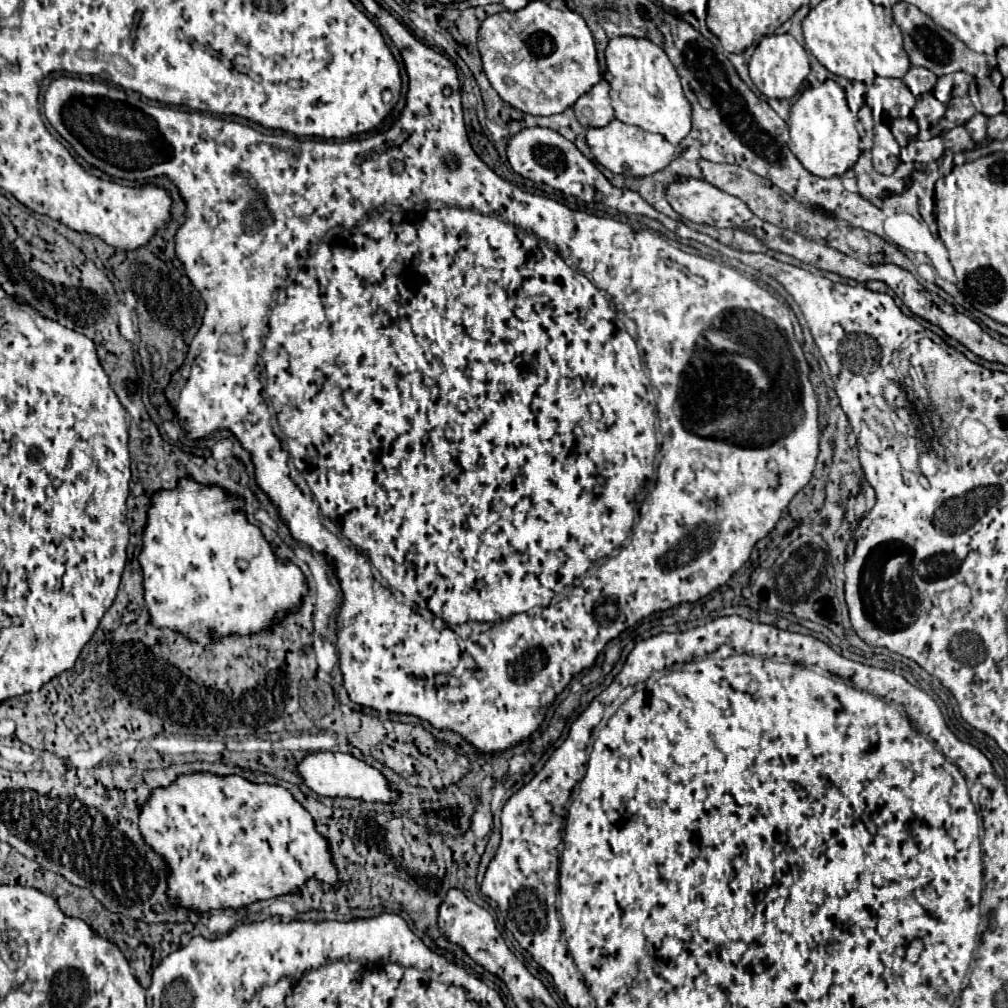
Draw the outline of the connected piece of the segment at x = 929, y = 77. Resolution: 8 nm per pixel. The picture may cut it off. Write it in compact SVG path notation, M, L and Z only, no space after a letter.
M910 67L908 73L902 77L902 81L908 85L908 89L918 97L922 93L928 93L936 85L936 75L928 71L926 67Z

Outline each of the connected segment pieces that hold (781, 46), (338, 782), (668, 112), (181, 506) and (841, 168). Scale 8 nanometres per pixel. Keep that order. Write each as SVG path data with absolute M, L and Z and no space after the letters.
M766 35L750 59L750 77L756 89L768 99L790 99L798 93L806 75L810 73L810 63L804 47L792 35Z
M316 751L304 755L304 759L294 767L294 771L302 777L302 781L318 795L322 797L350 797L358 799L364 803L396 803L398 801L398 791L390 787L386 775L368 765L364 759L358 759L350 753L332 753L332 751Z
M636 37L612 39L606 47L606 65L616 119L650 133L658 133L674 145L678 145L690 133L690 103L682 93L680 77L674 65L658 45L654 45L650 39Z
M182 479L174 491L158 491L158 493L154 493L152 507L148 509L148 525L144 529L144 549L138 555L138 561L140 561L142 571L144 571L144 587L146 587L144 589L144 599L146 599L146 607L148 607L150 615L152 615L152 623L156 627L170 627L170 629L180 631L186 637L190 637L190 639L206 645L210 641L208 639L210 629L216 629L218 635L232 635L232 633L236 633L236 635L252 635L252 633L258 633L262 629L270 629L270 619L280 619L288 607L294 609L298 605L300 597L306 593L306 583L304 583L302 571L296 565L292 565L292 563L280 563L274 557L274 553L272 553L268 541L262 537L260 529L254 527L254 525L250 525L246 521L244 513L238 513L238 509L242 507L242 503L244 503L242 499L224 495L224 491L220 487L198 485L198 483L190 481L190 479Z
M824 81L820 87L806 89L790 111L790 151L798 161L818 177L844 175L860 157L860 135L856 131L856 115L846 103L844 89L836 81Z

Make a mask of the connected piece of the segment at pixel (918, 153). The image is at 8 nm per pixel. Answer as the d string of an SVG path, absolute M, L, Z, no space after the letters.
M934 137L930 141L918 141L914 139L908 149L912 151L912 161L920 161L920 163L928 163L928 161L936 161L942 157L944 153L944 143L942 137Z

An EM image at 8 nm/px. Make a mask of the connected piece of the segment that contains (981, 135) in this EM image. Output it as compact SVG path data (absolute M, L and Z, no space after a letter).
M976 113L968 123L966 123L966 129L968 133L972 135L972 139L976 143L982 143L986 139L986 115L982 113Z

